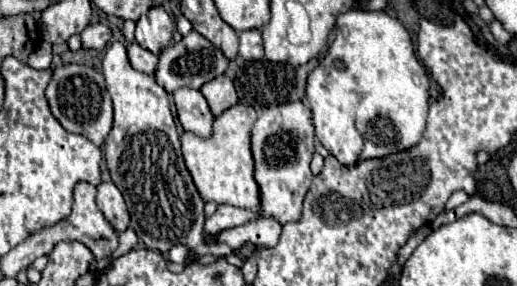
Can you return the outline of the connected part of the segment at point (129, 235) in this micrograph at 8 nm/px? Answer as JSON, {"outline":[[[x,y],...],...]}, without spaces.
{"outline":[[[128,228],[125,232],[119,234],[119,246],[115,252],[113,252],[112,258],[117,259],[122,255],[127,254],[131,249],[133,249],[138,243],[138,237],[136,233]]]}

